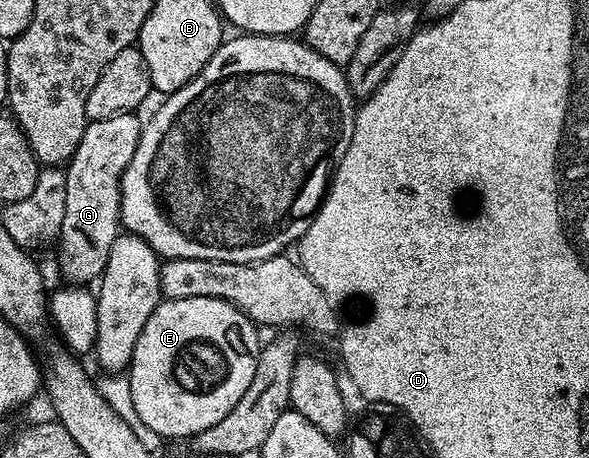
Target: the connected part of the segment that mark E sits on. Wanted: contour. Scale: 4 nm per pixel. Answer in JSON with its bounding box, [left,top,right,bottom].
[129,296,261,440]

